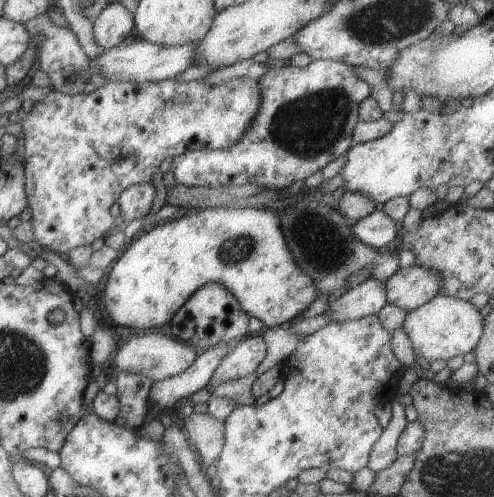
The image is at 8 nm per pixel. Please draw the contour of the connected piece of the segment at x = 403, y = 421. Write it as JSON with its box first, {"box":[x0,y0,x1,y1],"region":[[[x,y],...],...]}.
{"box":[367,398,408,473],"region":[[[395,398],[391,405],[393,410],[392,418],[388,426],[382,431],[380,438],[376,441],[370,453],[367,467],[375,473],[388,468],[399,457],[397,442],[402,430],[408,424],[406,414],[404,414],[406,406],[400,403],[400,399]]]}

